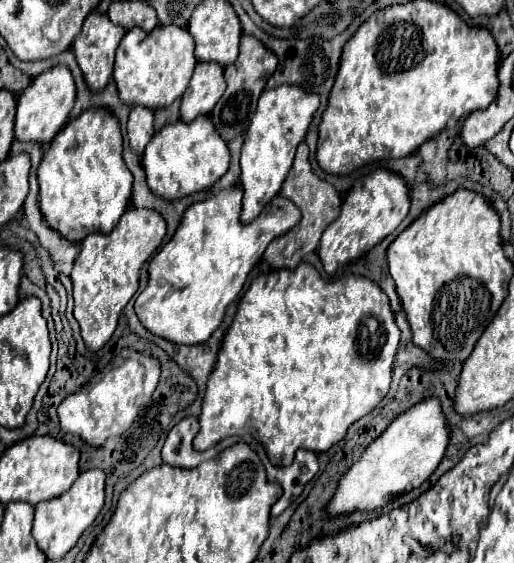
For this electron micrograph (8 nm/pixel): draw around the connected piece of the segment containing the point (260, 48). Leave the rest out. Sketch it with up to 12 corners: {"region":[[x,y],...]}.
{"region":[[244,33],[224,67],[226,91],[210,117],[230,141],[244,135],[276,53]]}

